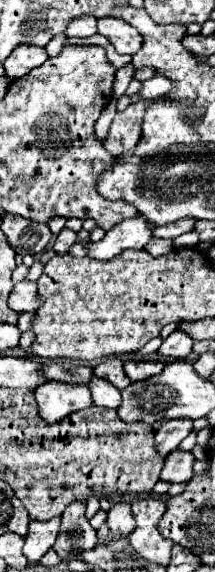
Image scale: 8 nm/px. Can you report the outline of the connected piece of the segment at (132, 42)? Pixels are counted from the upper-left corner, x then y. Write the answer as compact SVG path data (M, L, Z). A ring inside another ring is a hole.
M113 17L99 19L99 33L109 39L109 43L115 47L117 53L135 55L143 45L143 37L135 27Z

